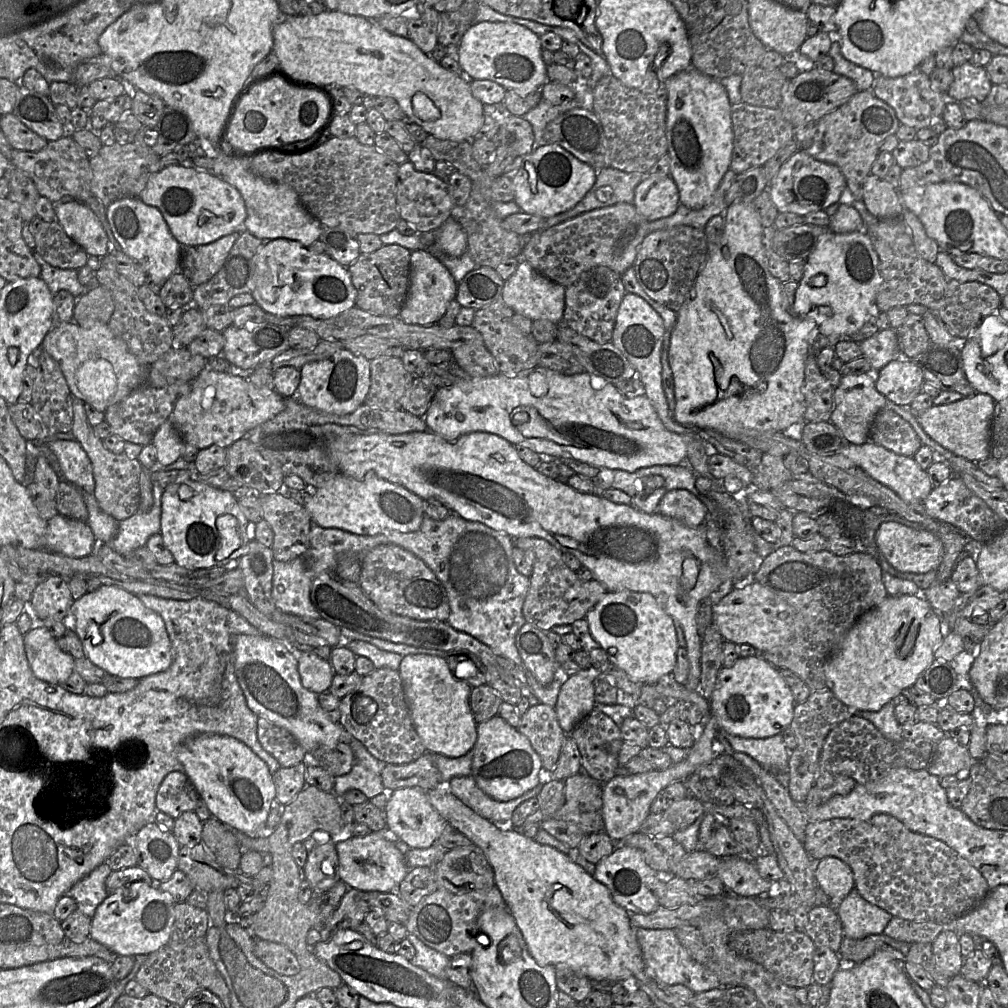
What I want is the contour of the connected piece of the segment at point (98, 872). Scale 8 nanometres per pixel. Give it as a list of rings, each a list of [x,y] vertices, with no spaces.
[[[102,863],[72,886],[66,895],[75,900],[77,911],[92,919],[97,907],[109,895],[106,879],[111,872],[109,865]]]

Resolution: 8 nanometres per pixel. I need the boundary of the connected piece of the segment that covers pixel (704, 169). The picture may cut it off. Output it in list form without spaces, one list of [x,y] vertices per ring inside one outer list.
[[[691,66],[666,80],[666,112],[669,176],[679,191],[680,204],[690,209],[708,205],[724,174],[730,169],[733,152],[731,104],[720,80]]]

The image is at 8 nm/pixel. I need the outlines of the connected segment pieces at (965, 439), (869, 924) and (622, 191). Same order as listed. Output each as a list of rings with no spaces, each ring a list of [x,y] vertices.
[[[974,393],[972,396],[947,405],[935,406],[917,415],[923,430],[938,444],[953,454],[971,462],[990,457],[991,423],[996,401],[989,395]]]
[[[855,889],[837,905],[836,912],[842,924],[843,936],[851,939],[883,934],[893,918],[885,910],[866,901]]]
[[[612,167],[597,170],[596,181],[584,198],[566,212],[543,221],[540,230],[546,230],[566,220],[617,203],[633,204],[635,188],[648,173],[624,172]]]

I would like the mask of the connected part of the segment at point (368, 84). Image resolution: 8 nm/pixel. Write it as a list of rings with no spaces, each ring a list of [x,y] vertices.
[[[325,10],[318,15],[290,15],[283,16],[283,20],[275,24],[273,27],[273,49],[272,52],[277,56],[279,65],[287,72],[297,78],[309,79],[315,82],[321,82],[330,85],[331,87],[349,87],[355,88],[362,92],[365,96],[391,97],[397,101],[399,106],[404,111],[406,117],[421,126],[428,135],[432,135],[438,139],[450,141],[468,141],[472,145],[473,137],[481,128],[484,120],[483,105],[476,99],[470,88],[470,83],[462,79],[457,74],[443,68],[438,62],[431,58],[430,54],[425,54],[411,40],[402,36],[395,35],[376,22],[376,19],[368,19],[363,16],[346,14],[336,10]]]

